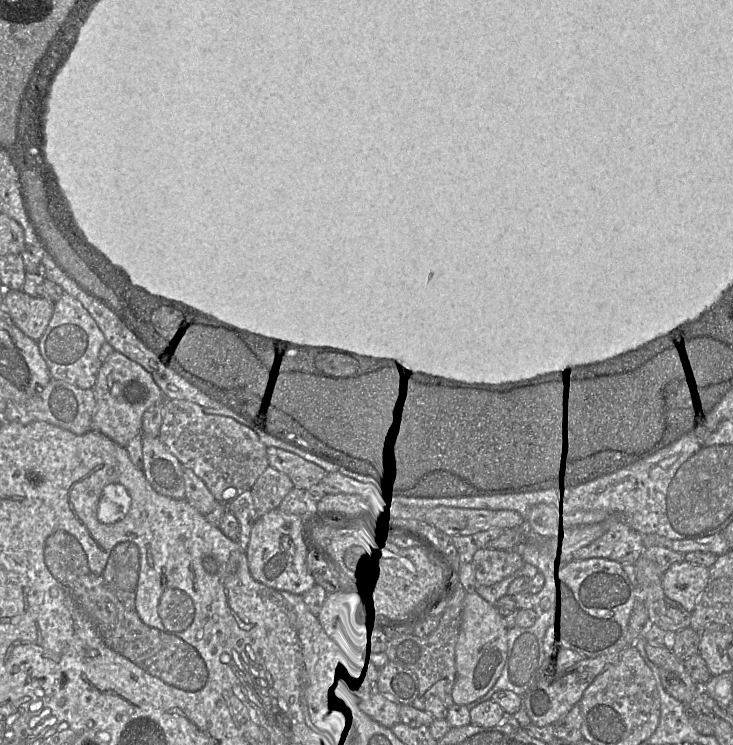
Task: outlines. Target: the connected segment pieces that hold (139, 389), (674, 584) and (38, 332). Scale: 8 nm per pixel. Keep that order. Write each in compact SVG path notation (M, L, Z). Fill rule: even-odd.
M115 350L103 361L92 390L96 404L91 430L104 434L124 448L136 435L142 434L144 413L163 397L158 383L146 368Z
M684 559L666 570L662 587L667 597L691 612L709 581L709 568Z
M4 290L3 306L13 323L28 337L38 342L53 315L54 303L40 296L30 296L22 290Z

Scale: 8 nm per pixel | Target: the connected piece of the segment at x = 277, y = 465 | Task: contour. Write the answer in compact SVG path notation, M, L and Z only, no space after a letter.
M268 447L267 456L269 466L286 474L294 487L301 490L320 484L327 474L317 464L276 447Z

